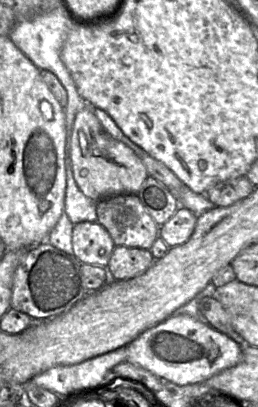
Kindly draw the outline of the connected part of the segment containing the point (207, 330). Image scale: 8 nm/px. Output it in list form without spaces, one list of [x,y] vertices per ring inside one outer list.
[[[171,315],[127,345],[126,361],[183,386],[204,382],[213,375],[237,365],[241,354],[240,344],[227,334],[188,315]]]

